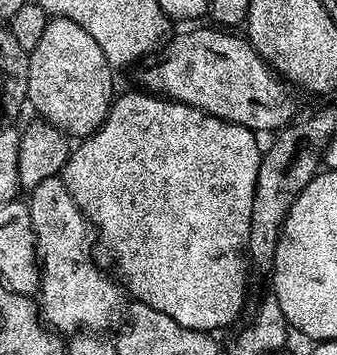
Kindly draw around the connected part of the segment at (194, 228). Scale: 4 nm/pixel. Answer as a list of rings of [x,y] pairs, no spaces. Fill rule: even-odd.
[[[137,90],[131,91],[130,94],[118,93],[114,97],[113,106],[101,127],[89,137],[80,139],[72,147],[59,177],[65,182],[67,192],[71,192],[71,200],[75,200],[77,207],[89,219],[90,227],[95,231],[96,237],[97,234],[101,237],[106,252],[113,257],[113,266],[117,269],[116,277],[120,285],[128,293],[130,290],[136,301],[155,308],[155,312],[163,312],[163,316],[171,316],[171,320],[175,320],[175,324],[183,328],[218,332],[217,330],[223,329],[224,326],[231,325],[245,306],[245,273],[251,270],[251,263],[247,257],[251,232],[251,200],[255,192],[255,180],[259,176],[262,143],[257,143],[258,135],[254,131],[239,124],[216,118],[182,102]]]

